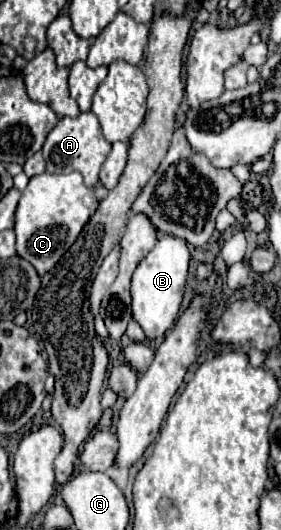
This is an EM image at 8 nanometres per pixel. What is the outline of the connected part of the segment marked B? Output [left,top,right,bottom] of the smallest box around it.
[132,236,190,340]

